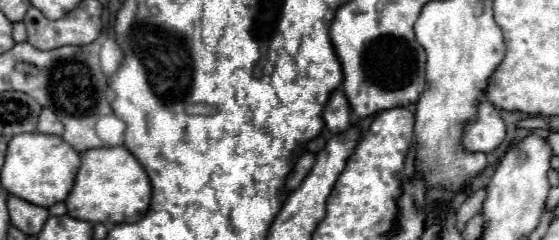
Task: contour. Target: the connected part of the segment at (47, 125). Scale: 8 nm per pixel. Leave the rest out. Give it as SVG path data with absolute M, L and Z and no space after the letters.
M42 108L42 112L40 112L40 122L38 122L38 132L60 136L60 134L64 132L64 126L62 126L62 122L56 118L56 114L54 114L52 110Z

